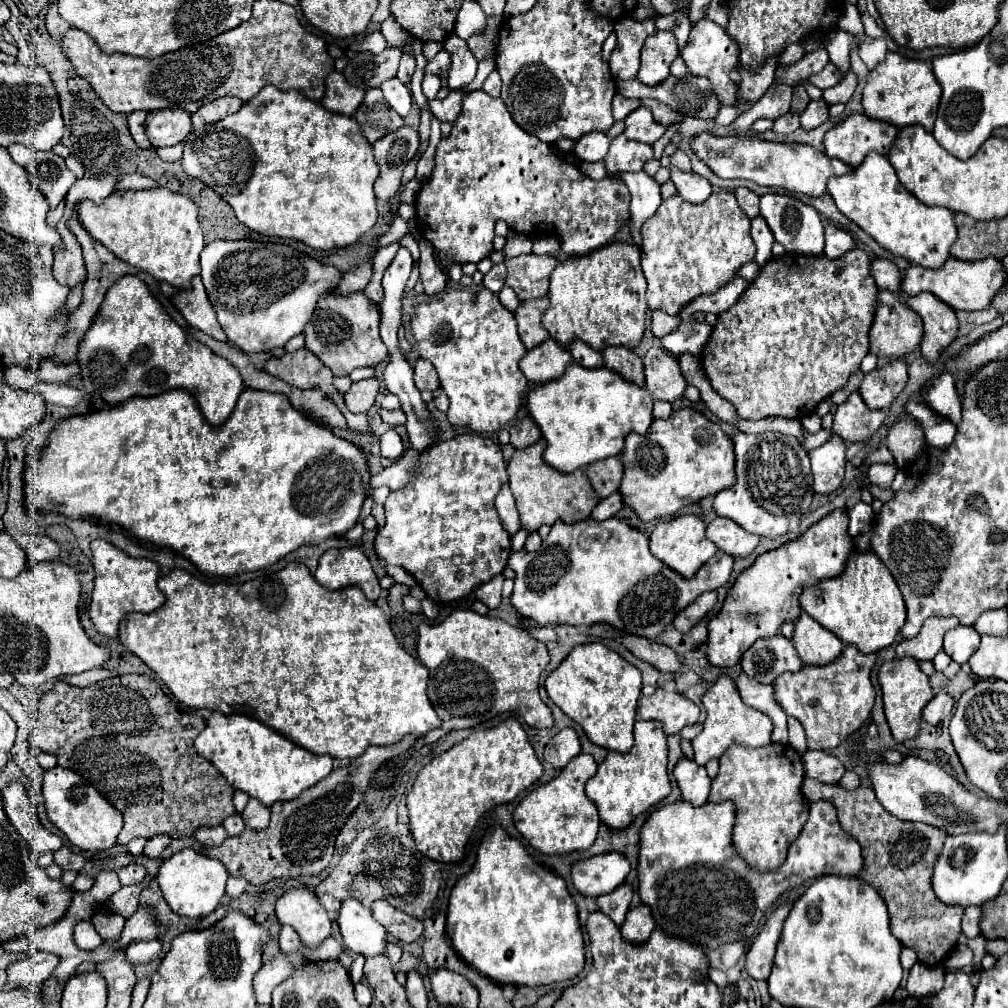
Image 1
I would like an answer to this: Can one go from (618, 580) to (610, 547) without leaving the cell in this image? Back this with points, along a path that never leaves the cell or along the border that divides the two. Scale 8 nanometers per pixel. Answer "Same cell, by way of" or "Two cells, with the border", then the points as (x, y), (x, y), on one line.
Same cell, by way of (615, 564)

